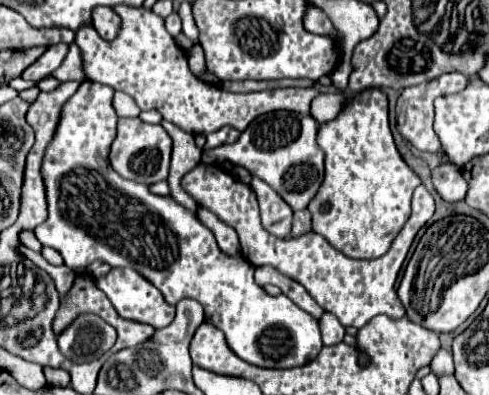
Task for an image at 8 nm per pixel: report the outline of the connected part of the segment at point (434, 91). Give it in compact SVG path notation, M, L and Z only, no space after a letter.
M447 73L429 83L407 87L397 99L397 129L403 135L403 139L407 139L419 151L431 151L431 153L441 151L441 141L439 141L437 133L433 131L433 115L435 115L433 101L437 97L459 93L463 87L467 87L467 77L461 73Z

